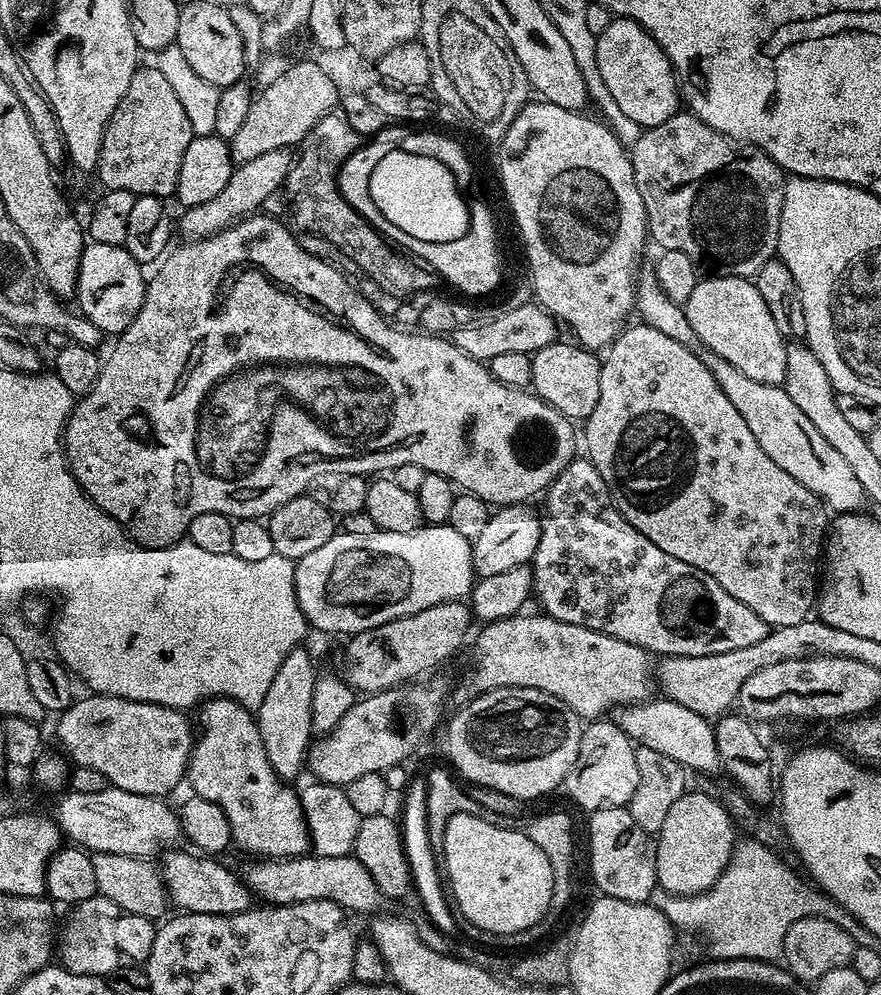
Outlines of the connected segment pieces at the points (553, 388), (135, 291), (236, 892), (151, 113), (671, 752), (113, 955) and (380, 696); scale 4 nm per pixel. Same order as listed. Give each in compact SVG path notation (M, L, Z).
M557 342L542 346L530 356L530 388L567 420L584 422L593 413L599 398L601 357L575 342Z
M85 243L80 259L75 303L80 303L79 311L104 334L119 334L134 322L144 301L146 287L145 269L133 258L128 249L118 246L102 246Z
M168 850L163 853L164 861L159 861L160 877L164 879L164 888L168 892L168 899L173 905L177 904L181 913L197 912L198 914L210 914L211 916L233 916L239 912L246 912L253 907L254 897L252 892L244 885L243 879L236 876L224 864L219 864L219 859L208 854L193 854L188 852L176 852Z
M154 66L137 67L118 110L104 127L98 173L105 189L126 190L133 196L168 198L178 186L178 170L193 133L181 99L165 75Z
M649 698L638 704L625 704L614 712L614 723L625 732L639 747L658 750L658 754L666 754L674 758L674 762L684 765L685 769L696 771L696 774L712 774L721 767L718 746L715 745L715 730L705 717L694 714L694 710L686 710L686 706L678 706L678 702L667 698Z
M102 895L91 896L82 903L71 907L71 912L64 923L61 923L56 942L56 954L61 967L70 970L74 974L86 974L87 976L107 977L109 973L120 966L122 957L115 945L115 923L120 917L121 910L116 903Z
M409 682L399 688L387 688L384 692L374 692L357 699L355 704L342 714L338 726L331 732L321 735L308 749L306 757L307 771L312 771L321 784L338 784L346 786L354 782L354 778L362 778L362 774L387 773L387 768L400 764L420 743L424 735L440 720L440 707L444 700L440 692L432 684Z

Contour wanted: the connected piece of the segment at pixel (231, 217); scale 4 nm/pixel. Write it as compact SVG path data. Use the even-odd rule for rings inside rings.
M279 148L261 154L259 158L253 158L251 162L235 165L230 182L226 182L222 194L214 194L214 198L210 198L210 202L193 208L184 208L181 211L180 224L178 220L179 235L181 232L184 238L212 236L224 228L229 228L237 220L260 210L267 197L283 189L288 171L292 169L293 159L293 153L289 149Z

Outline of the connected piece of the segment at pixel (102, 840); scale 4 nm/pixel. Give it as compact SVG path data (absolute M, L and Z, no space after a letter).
M111 786L106 790L98 790L98 794L78 794L71 790L64 794L54 811L56 825L67 839L68 836L72 839L69 841L73 845L89 853L105 852L148 858L153 855L151 852L171 849L175 845L172 843L181 839L180 817L174 808L164 804L168 802L163 799L130 794Z

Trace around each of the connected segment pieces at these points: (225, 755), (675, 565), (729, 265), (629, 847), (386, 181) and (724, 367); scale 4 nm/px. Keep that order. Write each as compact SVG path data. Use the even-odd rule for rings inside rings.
M225 696L211 697L199 705L200 724L198 720L198 735L195 737L192 745L192 757L188 759L188 770L186 773L186 784L192 787L191 791L195 795L206 798L206 802L214 802L222 808L222 814L226 814L226 818L230 822L230 830L232 831L232 844L240 847L244 852L254 852L258 858L287 858L290 856L302 856L309 851L310 841L308 839L308 823L304 817L304 811L300 805L300 798L297 789L289 786L285 781L276 775L275 770L270 766L270 762L266 758L266 746L262 746L262 734L256 725L255 715L249 709L243 708L238 702L234 702Z
M573 458L569 461L558 478L548 485L543 500L540 537L530 561L534 600L544 607L541 608L543 615L610 634L622 642L645 648L657 657L726 654L726 650L742 650L766 638L770 625L758 618L750 606L738 602L734 594L726 594L710 574L666 554L666 550L658 550L646 534L626 522L591 460Z
M680 110L675 116L666 118L666 122L662 122L653 128L643 129L636 143L631 145L630 155L634 170L634 182L638 182L638 194L642 194L642 202L648 215L648 234L651 243L657 244L657 249L682 250L686 254L690 254L690 258L695 262L697 269L704 271L705 268L705 273L708 274L745 278L755 277L756 271L777 255L776 247L778 246L778 230L782 218L782 198L784 197L786 173L784 169L778 166L778 162L774 162L774 158L770 158L761 148L730 138L726 134L706 126L706 122L702 122L691 112Z
M627 807L597 808L588 820L588 868L597 893L626 902L645 903L657 891L654 844L634 822Z
M399 150L386 154L370 177L369 192L385 218L422 242L454 242L466 234L469 201L460 197L462 188L454 174L434 158Z
M701 351L699 357L710 374L716 376L726 398L734 402L734 410L738 410L738 414L742 414L742 419L750 426L750 434L758 438L758 446L766 450L766 455L773 462L778 462L780 468L790 474L790 478L798 478L802 486L811 488L812 493L821 497L833 513L861 511L862 493L858 478L850 474L850 466L846 466L835 450L828 447L826 438L818 434L818 429L810 426L810 418L806 418L802 410L788 400L781 385L754 382L754 378L746 378L742 370L732 368L730 362L717 360L713 352Z

